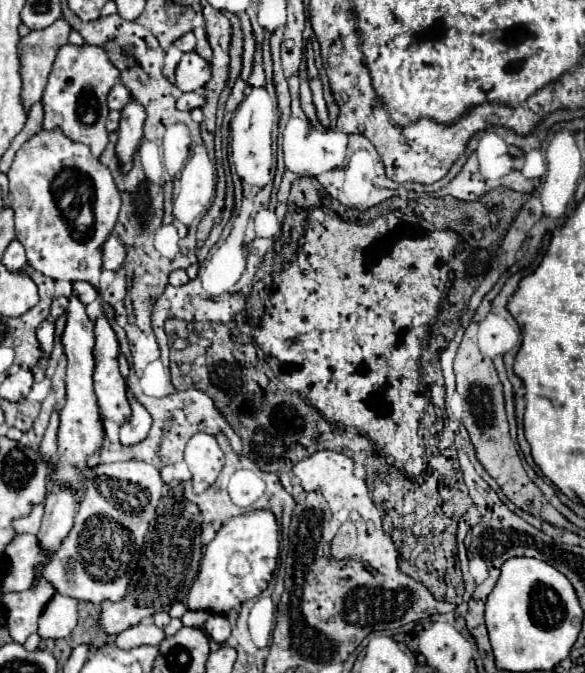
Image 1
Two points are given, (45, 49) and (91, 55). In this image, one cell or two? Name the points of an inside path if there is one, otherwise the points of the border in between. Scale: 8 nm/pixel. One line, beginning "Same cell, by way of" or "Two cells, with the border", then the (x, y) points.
Two cells, with the border (41, 101), (43, 92), (45, 91), (48, 82), (49, 74), (51, 73), (53, 67), (53, 62), (57, 57), (58, 51), (64, 45), (70, 43)

